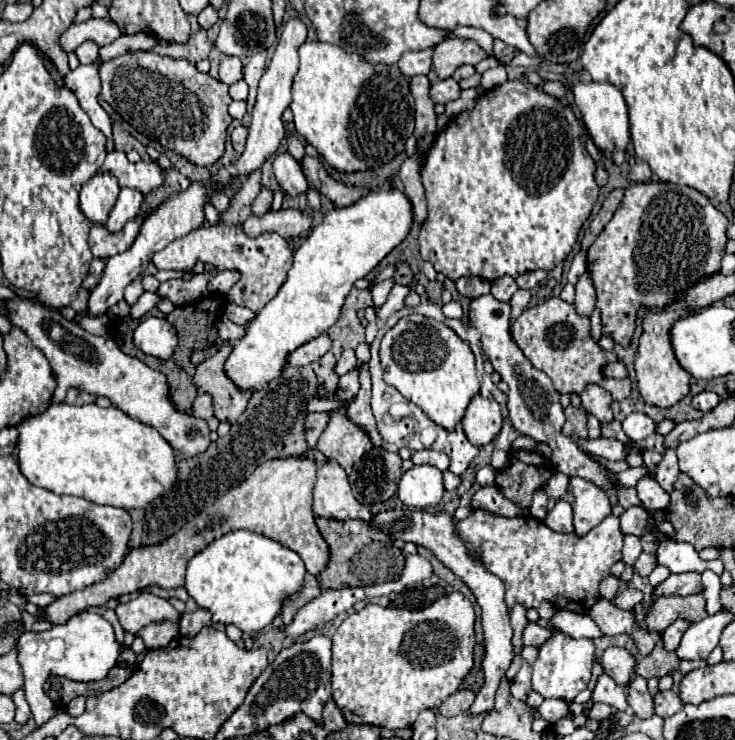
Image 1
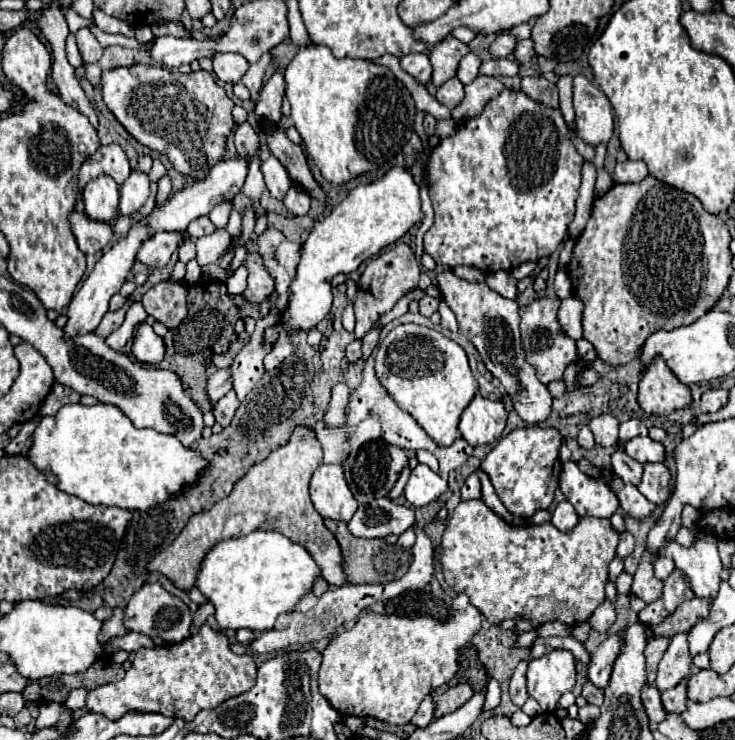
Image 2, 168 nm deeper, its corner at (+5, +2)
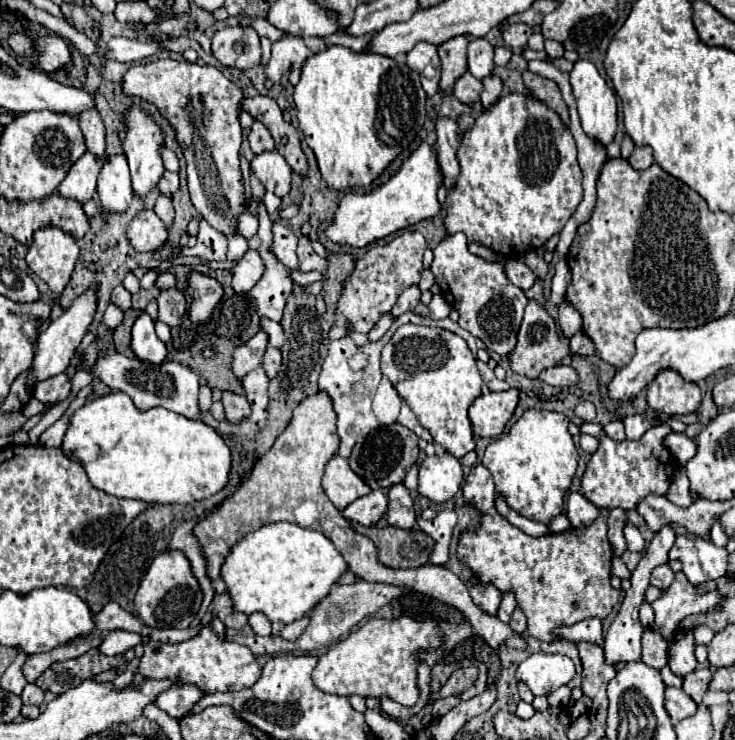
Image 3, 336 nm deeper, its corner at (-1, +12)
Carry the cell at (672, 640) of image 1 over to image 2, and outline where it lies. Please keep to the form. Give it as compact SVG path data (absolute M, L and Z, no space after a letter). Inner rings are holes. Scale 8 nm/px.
M658 636L658 638L648 638L648 644L646 644L646 672L648 672L648 682L650 686L654 684L654 678L656 678L656 668L658 668L658 662L662 660L666 648L670 644L670 638L666 636Z

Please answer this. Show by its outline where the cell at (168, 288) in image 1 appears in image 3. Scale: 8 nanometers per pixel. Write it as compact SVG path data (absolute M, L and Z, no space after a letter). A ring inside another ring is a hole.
M170 288L158 294L158 310L160 310L158 320L160 322L168 326L178 326L182 316L186 314L186 308L188 308L188 302L180 290Z

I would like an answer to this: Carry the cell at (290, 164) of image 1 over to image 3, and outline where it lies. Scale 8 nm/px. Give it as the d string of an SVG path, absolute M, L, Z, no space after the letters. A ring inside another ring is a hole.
M262 152L254 156L250 162L254 176L264 184L268 192L274 192L276 196L286 196L290 192L290 174L292 168L288 168L288 162L280 152Z

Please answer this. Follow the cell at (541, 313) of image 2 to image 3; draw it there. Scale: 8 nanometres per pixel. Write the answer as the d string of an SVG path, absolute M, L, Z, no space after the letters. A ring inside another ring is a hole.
M530 300L526 310L524 310L524 320L520 324L518 330L518 342L516 348L508 354L508 364L510 368L520 374L520 376L528 376L528 378L538 378L538 374L544 368L556 366L562 358L568 356L568 338L560 338L554 326L554 320L550 318L550 314L546 312L544 306L540 306L538 302Z

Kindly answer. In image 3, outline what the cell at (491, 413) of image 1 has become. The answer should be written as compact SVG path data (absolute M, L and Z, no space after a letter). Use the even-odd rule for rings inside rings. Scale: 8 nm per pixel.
M510 388L506 392L484 390L484 394L478 396L468 410L474 434L480 438L500 436L506 428L506 422L516 410L518 394L520 392L516 388Z

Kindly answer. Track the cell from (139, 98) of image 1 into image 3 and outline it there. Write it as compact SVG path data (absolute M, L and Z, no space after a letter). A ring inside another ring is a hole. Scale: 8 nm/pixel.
M154 60L150 64L138 64L132 66L122 84L124 92L136 98L142 98L150 104L154 104L166 118L168 122L178 130L178 142L184 150L186 156L186 172L188 172L188 188L192 196L192 204L198 210L198 214L216 230L224 232L226 236L238 232L238 216L248 210L248 200L244 196L244 180L240 172L240 142L242 142L242 130L238 122L240 114L240 100L242 90L226 80L220 70L214 66L200 66L192 62L178 62L178 60Z

